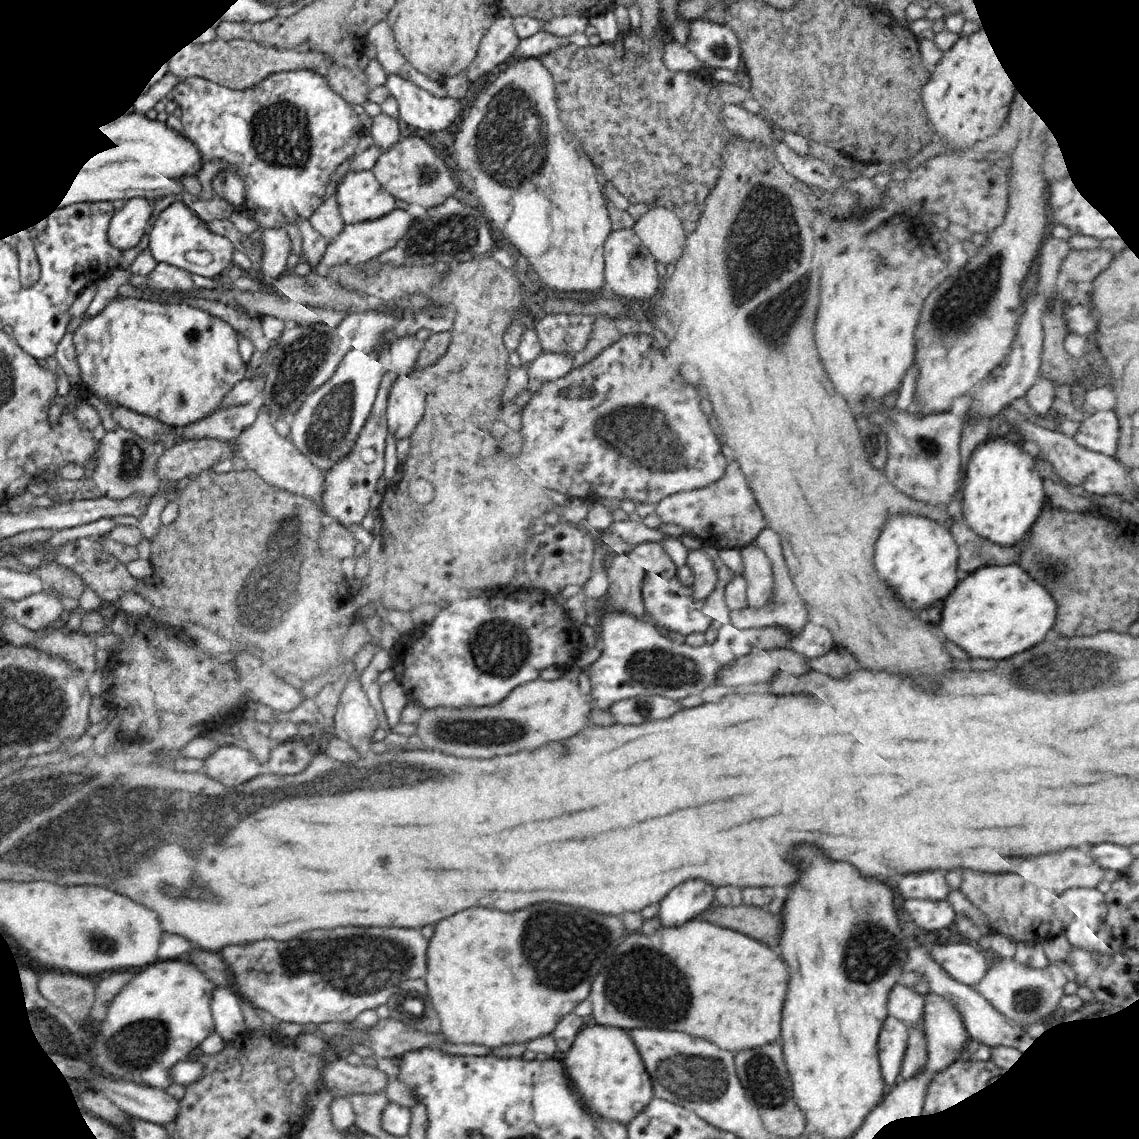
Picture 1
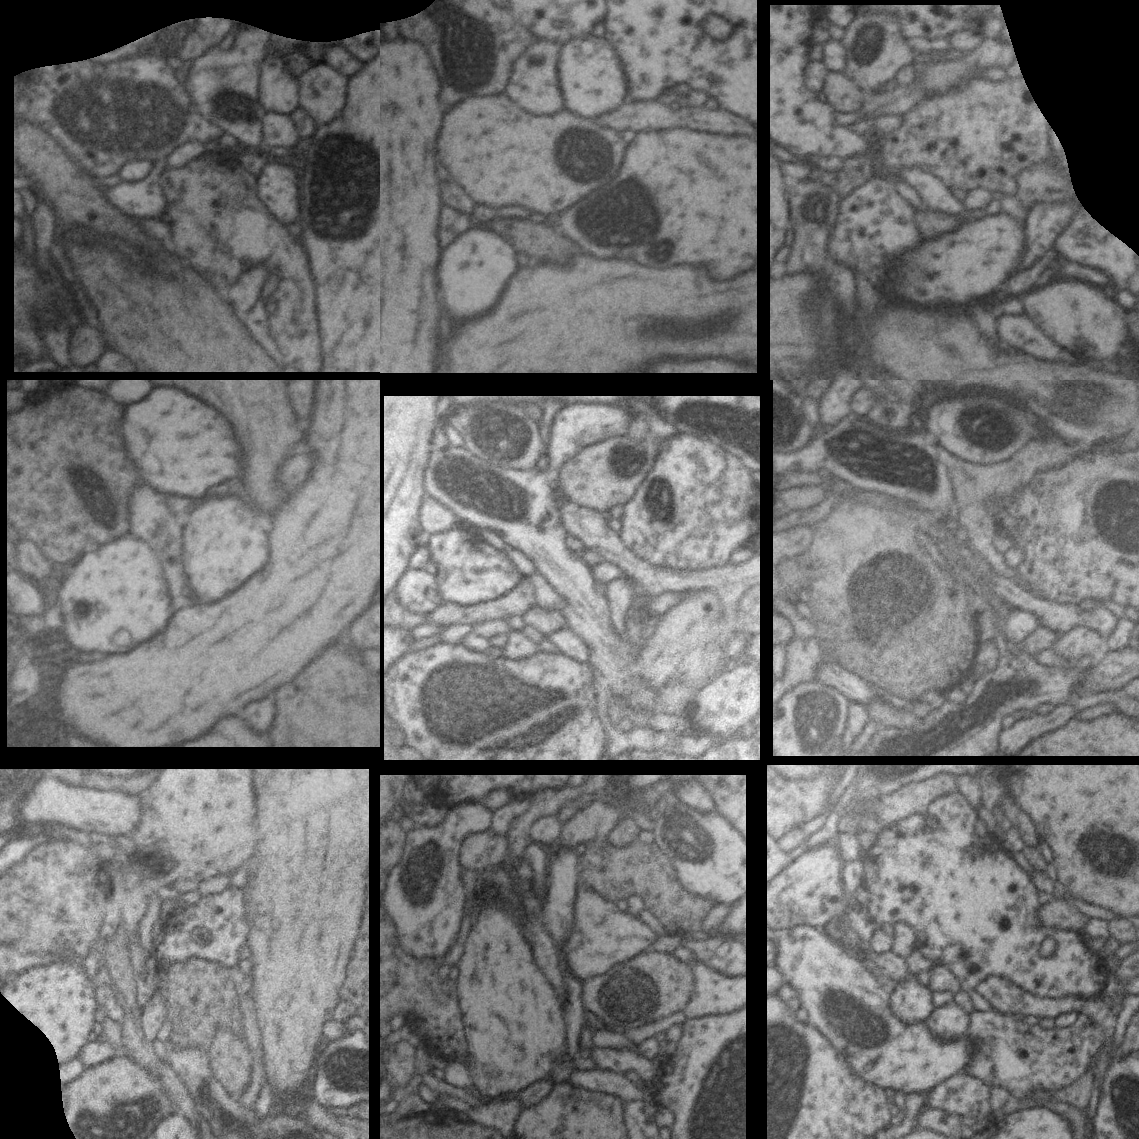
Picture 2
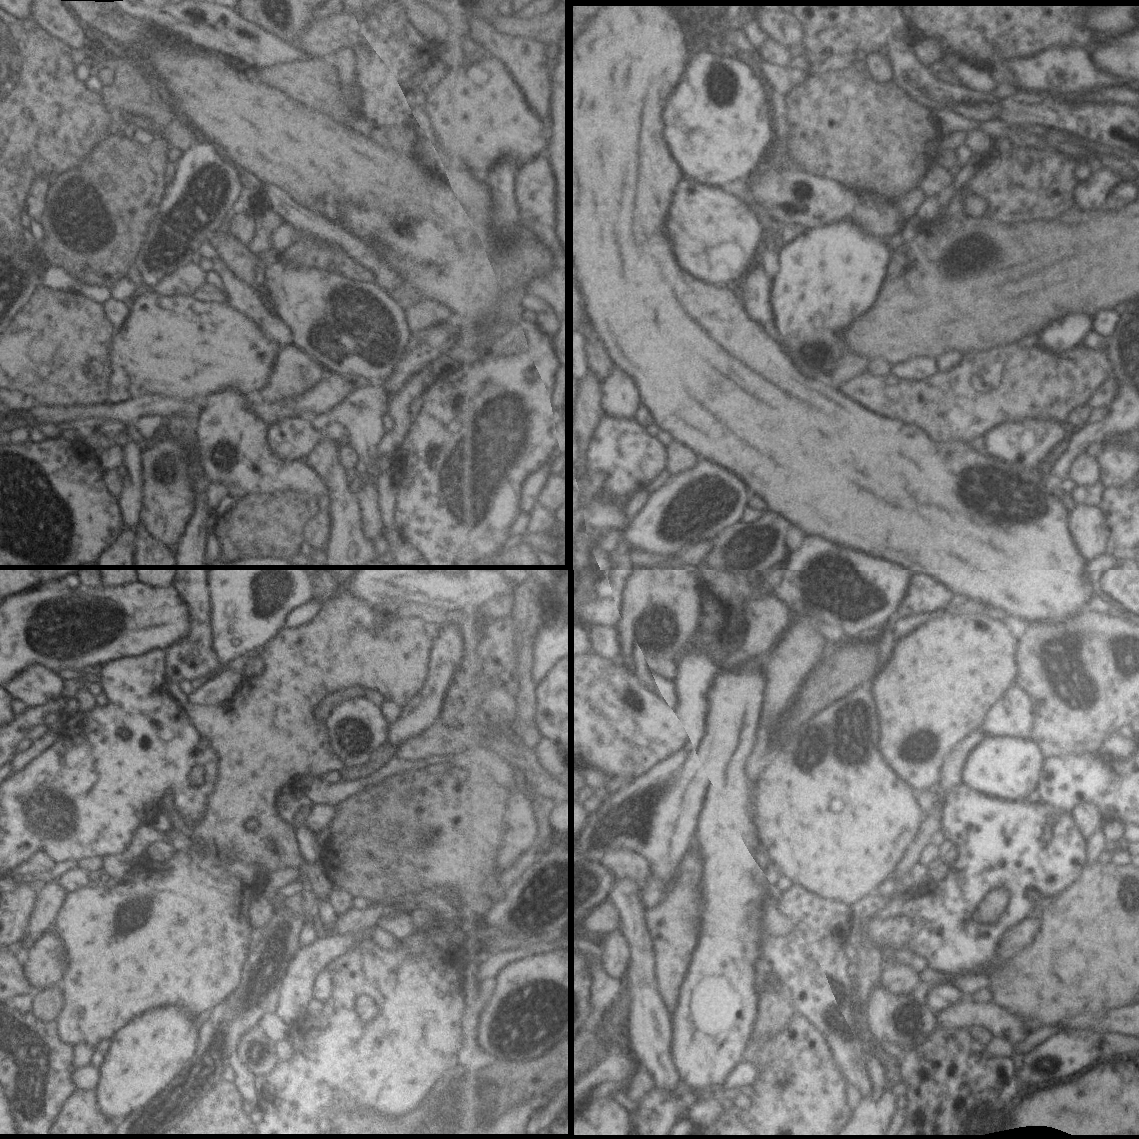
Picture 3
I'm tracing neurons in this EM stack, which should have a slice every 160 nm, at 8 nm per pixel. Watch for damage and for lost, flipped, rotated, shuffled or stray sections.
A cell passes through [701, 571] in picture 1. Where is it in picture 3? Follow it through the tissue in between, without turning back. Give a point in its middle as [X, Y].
[622, 398]

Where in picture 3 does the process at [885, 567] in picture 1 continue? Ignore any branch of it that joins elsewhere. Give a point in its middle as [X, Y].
[716, 234]

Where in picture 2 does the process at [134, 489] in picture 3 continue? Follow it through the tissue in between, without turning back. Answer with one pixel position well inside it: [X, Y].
[622, 1060]

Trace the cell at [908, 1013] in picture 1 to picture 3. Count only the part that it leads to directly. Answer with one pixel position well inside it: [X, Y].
[1088, 523]

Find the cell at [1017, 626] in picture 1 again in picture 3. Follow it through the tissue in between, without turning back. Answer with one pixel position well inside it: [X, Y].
[832, 275]

